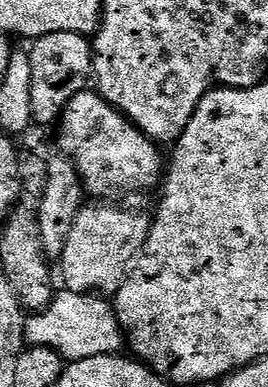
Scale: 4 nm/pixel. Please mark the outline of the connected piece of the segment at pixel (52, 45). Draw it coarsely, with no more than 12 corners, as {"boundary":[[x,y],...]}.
{"boundary":[[86,35],[30,44],[33,117],[58,124],[93,79]]}

